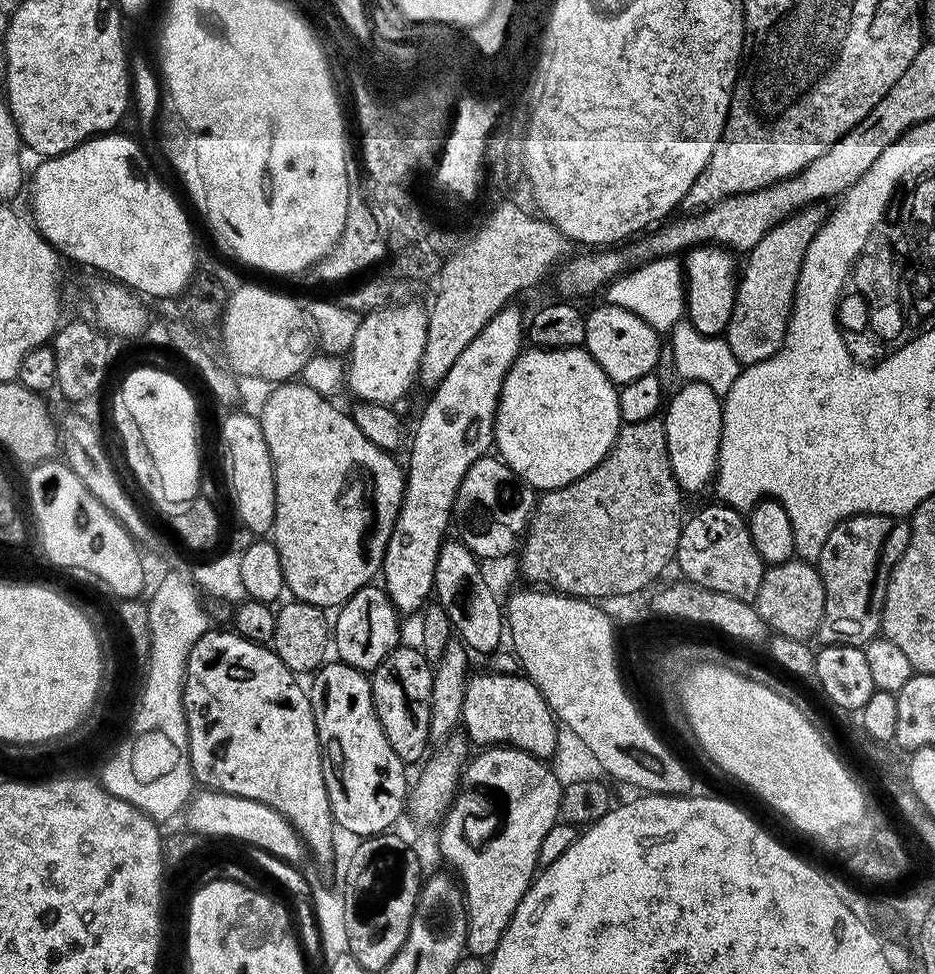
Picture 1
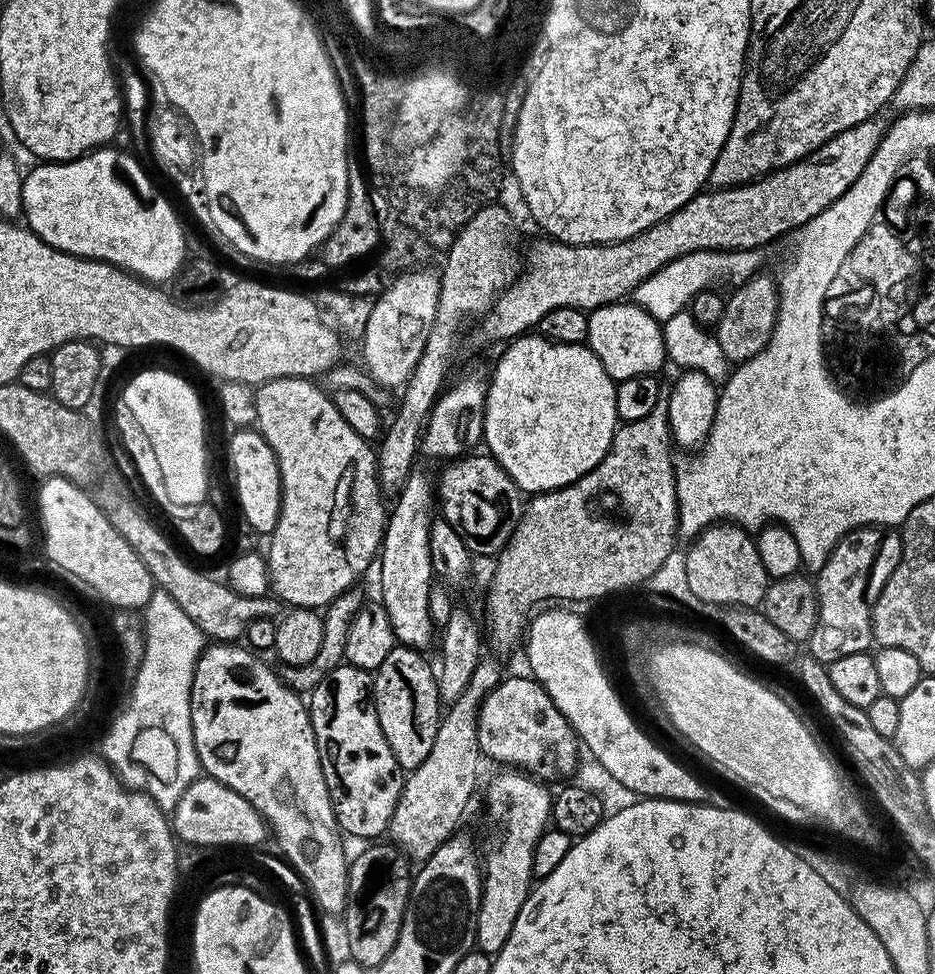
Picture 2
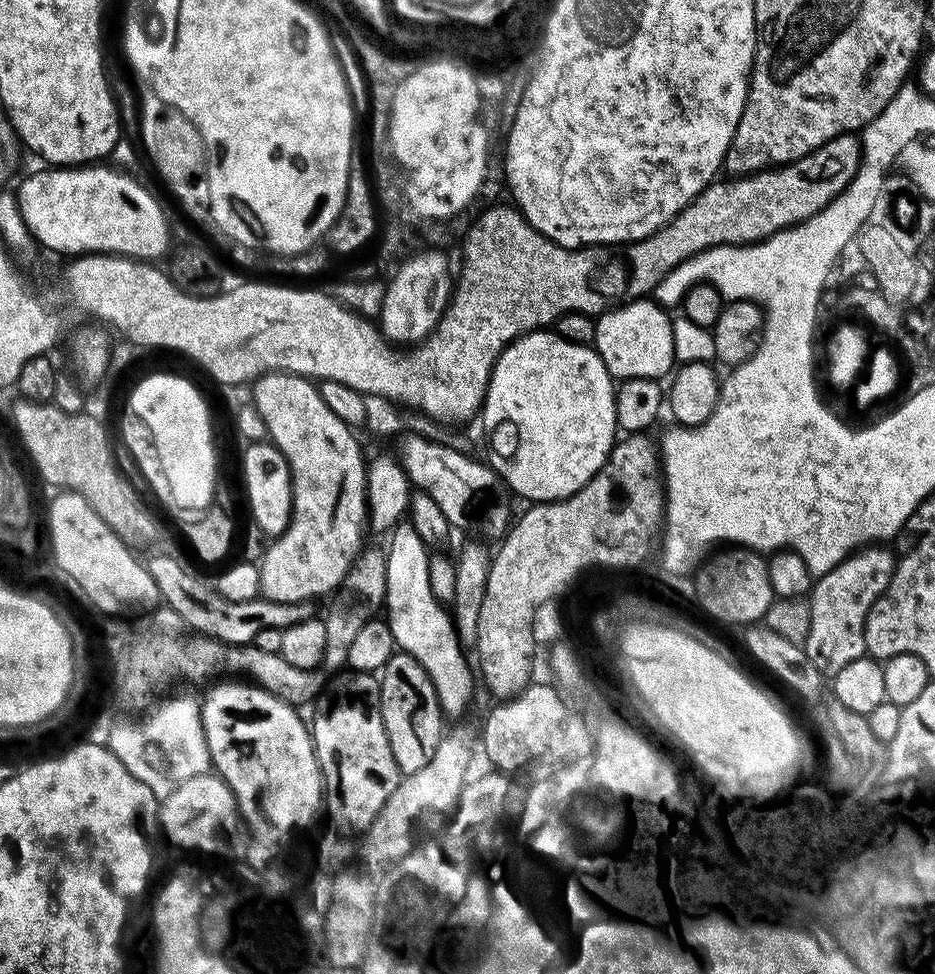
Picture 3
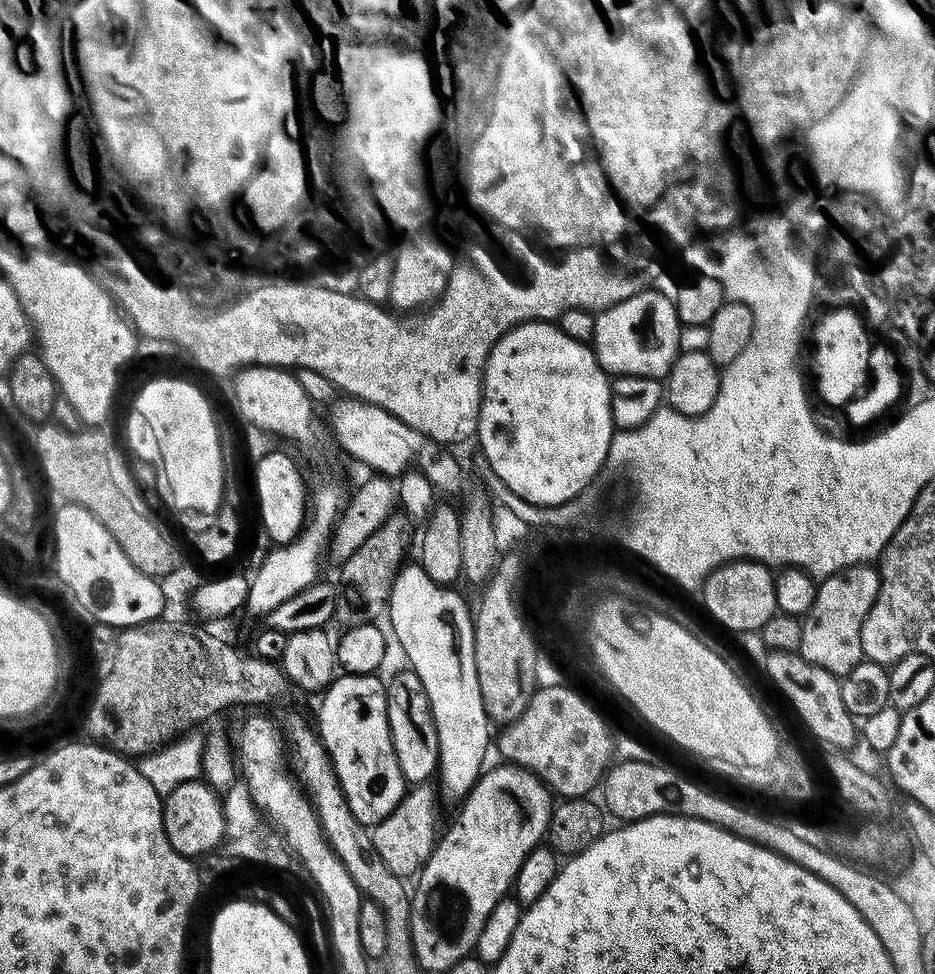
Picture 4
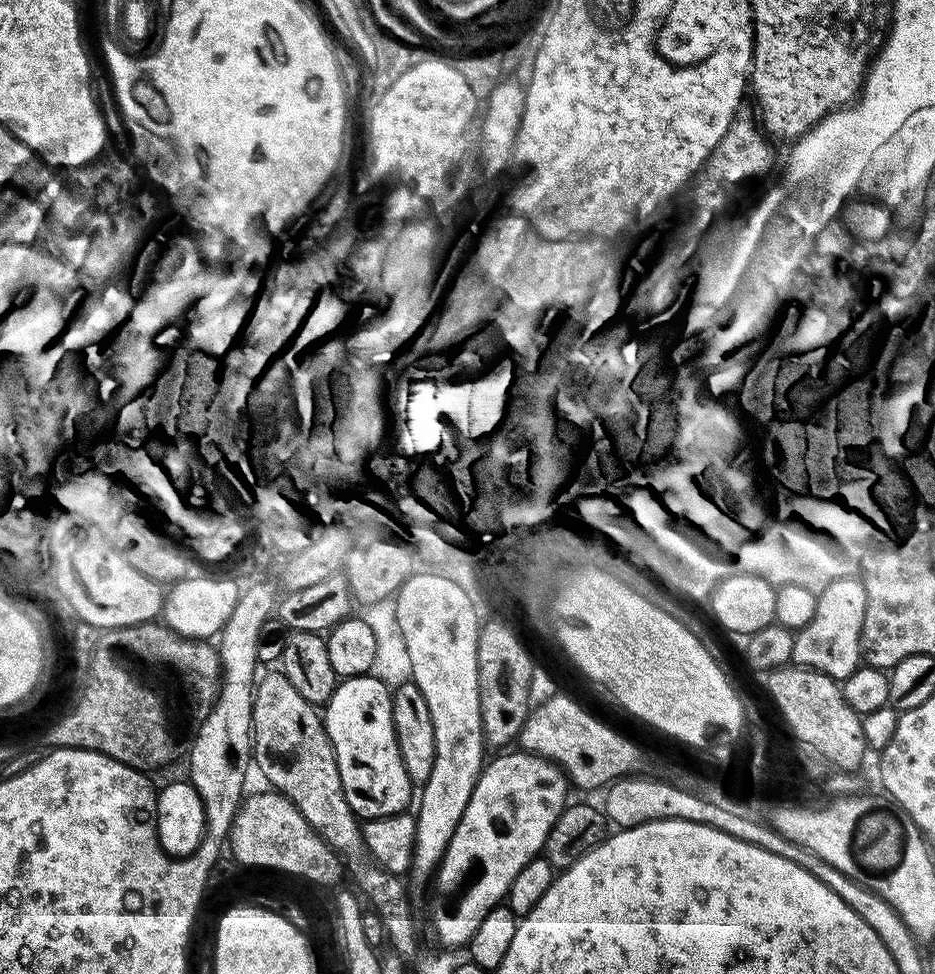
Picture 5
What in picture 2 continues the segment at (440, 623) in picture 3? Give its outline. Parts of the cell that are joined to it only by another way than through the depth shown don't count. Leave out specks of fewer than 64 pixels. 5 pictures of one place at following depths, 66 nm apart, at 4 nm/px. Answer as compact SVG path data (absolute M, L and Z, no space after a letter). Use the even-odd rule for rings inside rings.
M413 470L398 493L396 505L388 513L384 543L378 553L380 596L397 641L401 645L428 650L434 627L428 609L428 595L434 583L431 560L430 530L434 521L434 480L424 472Z

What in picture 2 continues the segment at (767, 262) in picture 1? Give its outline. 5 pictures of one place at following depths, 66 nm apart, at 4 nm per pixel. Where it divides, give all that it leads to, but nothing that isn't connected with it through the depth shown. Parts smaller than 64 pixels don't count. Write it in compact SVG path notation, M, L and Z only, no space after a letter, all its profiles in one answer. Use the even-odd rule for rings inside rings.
M753 274L735 289L736 293L724 301L722 318L714 326L714 335L722 354L733 365L754 358L770 342L780 309L780 290L775 279Z

